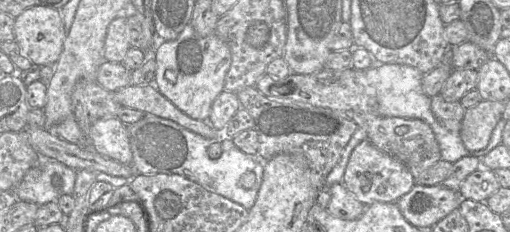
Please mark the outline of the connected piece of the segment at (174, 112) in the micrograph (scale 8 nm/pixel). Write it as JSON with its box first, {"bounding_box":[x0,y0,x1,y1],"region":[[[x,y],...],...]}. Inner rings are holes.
{"bounding_box":[114,84,218,139],"region":[[[154,84],[129,85],[120,88],[114,92],[114,98],[121,106],[173,120],[205,138],[213,139],[218,136],[218,132],[208,121],[188,116],[162,95]]]}

